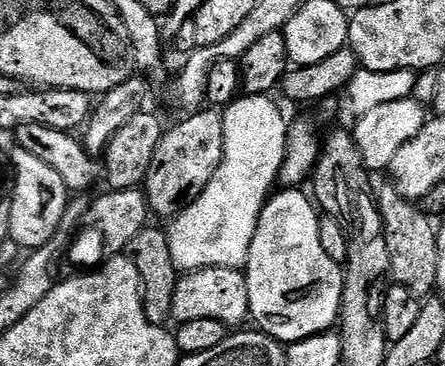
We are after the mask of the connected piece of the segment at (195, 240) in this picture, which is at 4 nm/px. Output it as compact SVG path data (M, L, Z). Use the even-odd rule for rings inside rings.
M242 94L224 108L223 161L215 177L190 207L183 208L168 224L171 257L178 272L204 267L244 268L265 200L278 182L289 136L287 118L266 95Z

